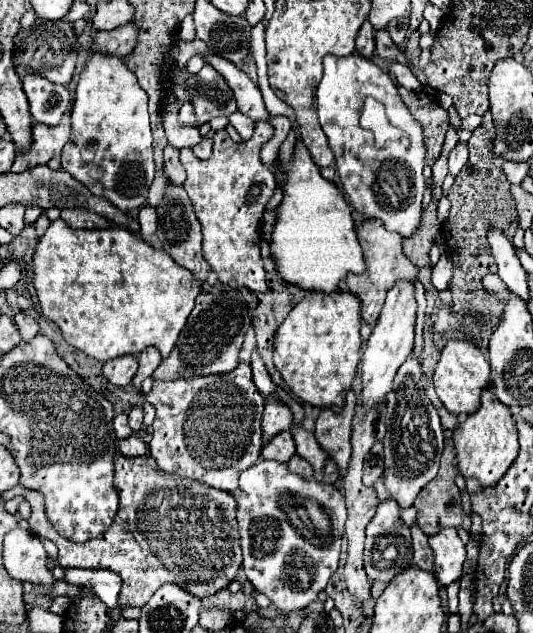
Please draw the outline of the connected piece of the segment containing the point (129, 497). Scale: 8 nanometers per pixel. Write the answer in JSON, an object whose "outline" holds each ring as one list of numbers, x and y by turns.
{"outline":[[121,453,115,455,115,487,119,493,119,513,113,519,113,527,109,527,101,539,91,539,83,545,75,545,55,531,47,519,39,491,25,493,31,505,31,531,57,545,59,565,117,571,123,577,119,595,121,607,145,605,165,583,179,585,191,595,205,599,235,579,241,567,241,547,233,495,169,475,149,465,145,455,125,457]]}

